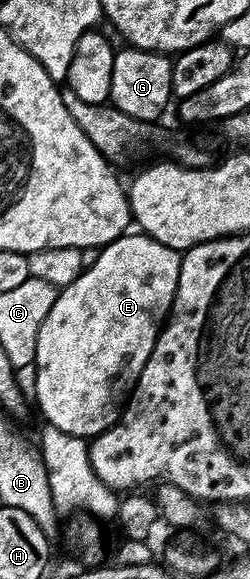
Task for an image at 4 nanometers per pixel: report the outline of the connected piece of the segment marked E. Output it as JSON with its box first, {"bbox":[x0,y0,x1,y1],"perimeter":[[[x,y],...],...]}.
{"bbox":[32,234,182,438],"perimeter":[[[145,234],[137,235],[121,236],[101,249],[95,255],[98,257],[59,291],[52,310],[48,310],[48,318],[44,318],[44,326],[40,326],[32,365],[34,396],[38,399],[42,420],[70,435],[93,438],[118,423],[130,392],[140,378],[140,370],[144,370],[174,305],[182,265],[179,249],[164,246]]]}

